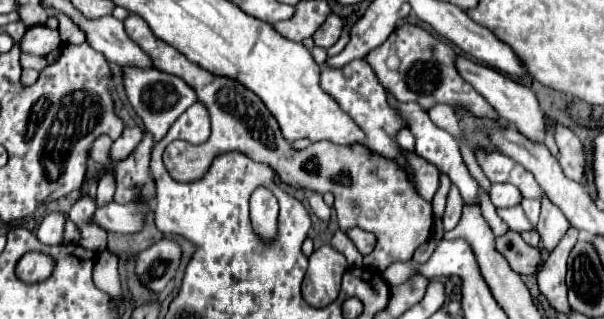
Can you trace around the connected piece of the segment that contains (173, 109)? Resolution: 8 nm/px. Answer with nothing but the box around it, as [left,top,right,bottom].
[121,66,197,142]

